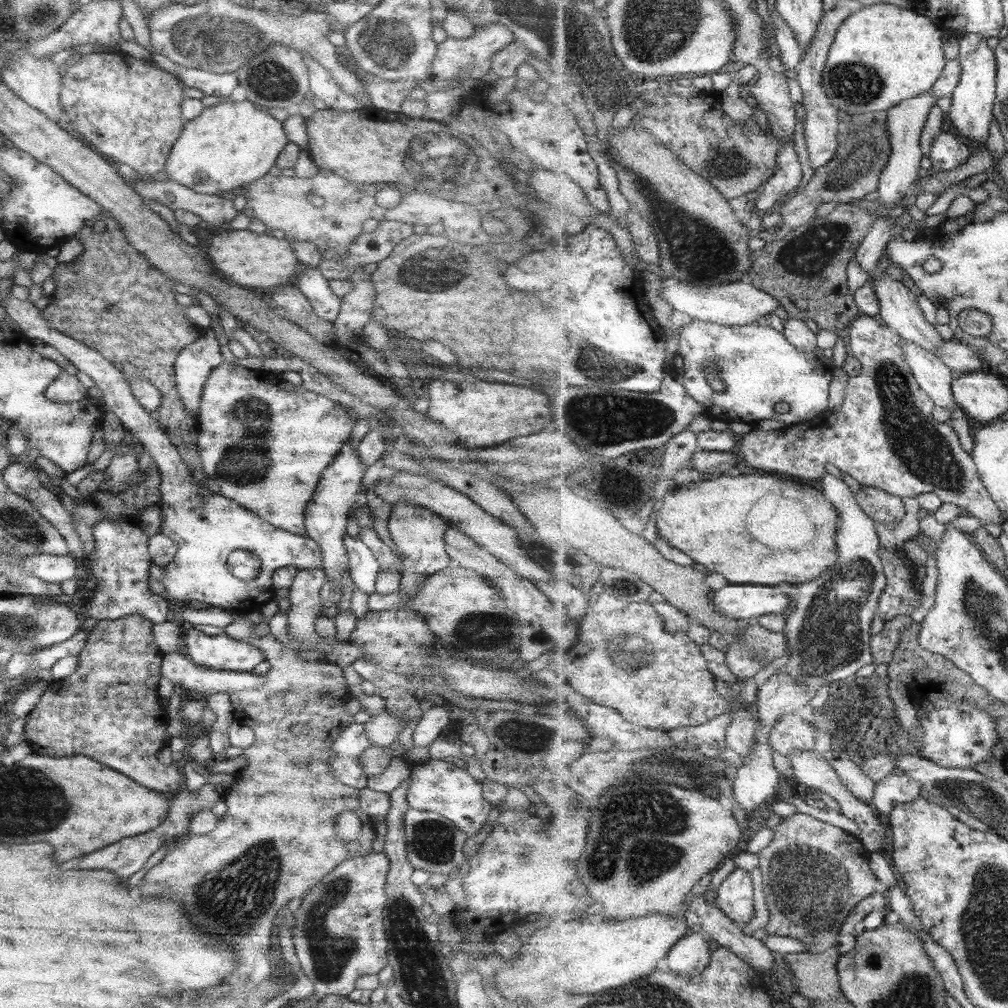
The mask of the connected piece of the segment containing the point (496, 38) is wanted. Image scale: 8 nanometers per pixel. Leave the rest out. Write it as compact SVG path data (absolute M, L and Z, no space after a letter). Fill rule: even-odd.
M490 22L487 26L475 28L473 35L465 39L446 38L436 44L436 53L430 66L431 77L437 76L443 79L455 79L460 76L460 70L468 74L469 80L480 80L483 74L487 74L492 56L511 43L511 31L499 22Z

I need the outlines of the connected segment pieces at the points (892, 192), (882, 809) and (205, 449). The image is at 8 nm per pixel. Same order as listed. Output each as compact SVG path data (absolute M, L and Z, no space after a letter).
M932 90L921 93L915 98L904 100L901 104L887 109L883 116L886 121L886 130L890 134L890 145L892 153L889 156L888 165L880 176L880 185L876 192L876 199L885 204L888 208L896 207L907 195L914 194L917 190L919 170L921 170L921 158L923 158L923 148L921 148L921 134L923 126L931 114L931 108L937 104L936 94Z
M893 774L877 784L872 806L878 815L883 813L884 816L889 816L898 804L910 803L921 798L921 792L921 784L910 776Z
M222 361L217 367L209 372L209 376L204 382L201 389L200 399L195 414L197 421L198 436L196 439L196 449L198 450L198 457L201 470L207 477L213 478L213 482L219 486L219 494L236 502L245 510L249 510L261 520L268 522L271 526L277 527L279 530L284 530L288 533L296 534L297 536L304 535L303 518L305 516L305 505L309 502L313 494L315 485L319 479L321 471L337 456L339 449L343 443L350 438L354 422L349 412L337 405L332 400L325 398L314 392L305 390L301 385L292 385L286 383L280 376L275 374L267 374L261 370L255 370L245 362L229 362Z

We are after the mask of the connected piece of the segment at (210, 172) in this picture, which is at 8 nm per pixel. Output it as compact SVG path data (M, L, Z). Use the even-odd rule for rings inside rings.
M250 100L225 101L205 107L195 118L183 123L179 136L166 155L164 170L167 179L199 194L216 195L219 192L229 194L233 188L241 188L245 183L263 176L275 164L280 150L288 143L282 122L267 113Z

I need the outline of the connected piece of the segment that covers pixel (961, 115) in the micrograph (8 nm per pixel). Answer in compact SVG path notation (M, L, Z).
M969 33L959 40L959 60L962 64L962 75L953 93L948 116L959 135L970 138L977 145L984 144L989 138L991 122L994 121L998 73L996 51L989 48L987 37Z

